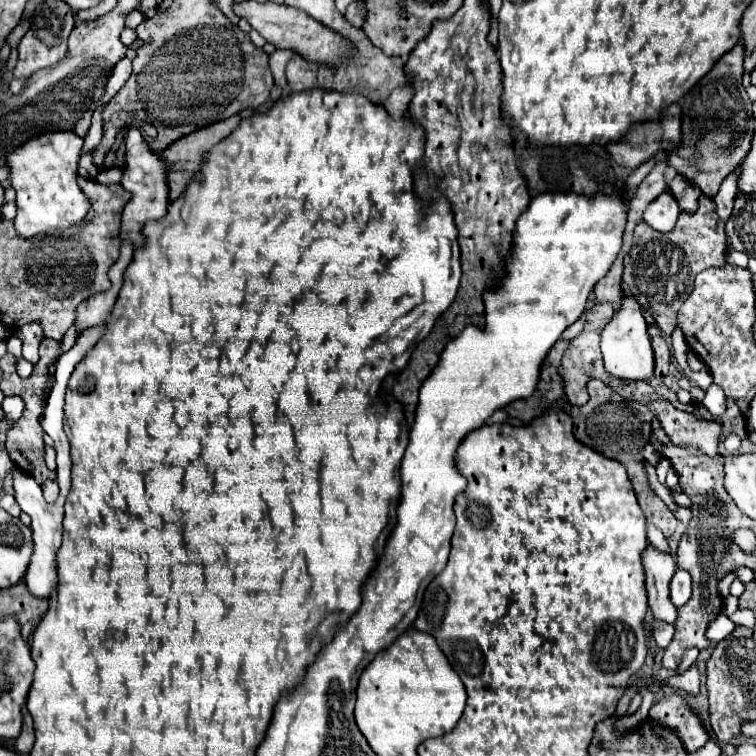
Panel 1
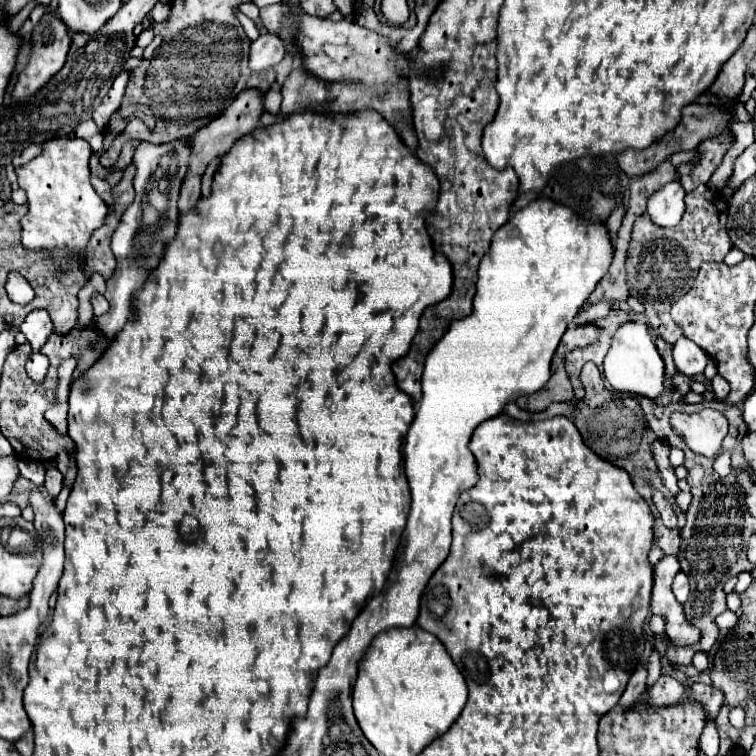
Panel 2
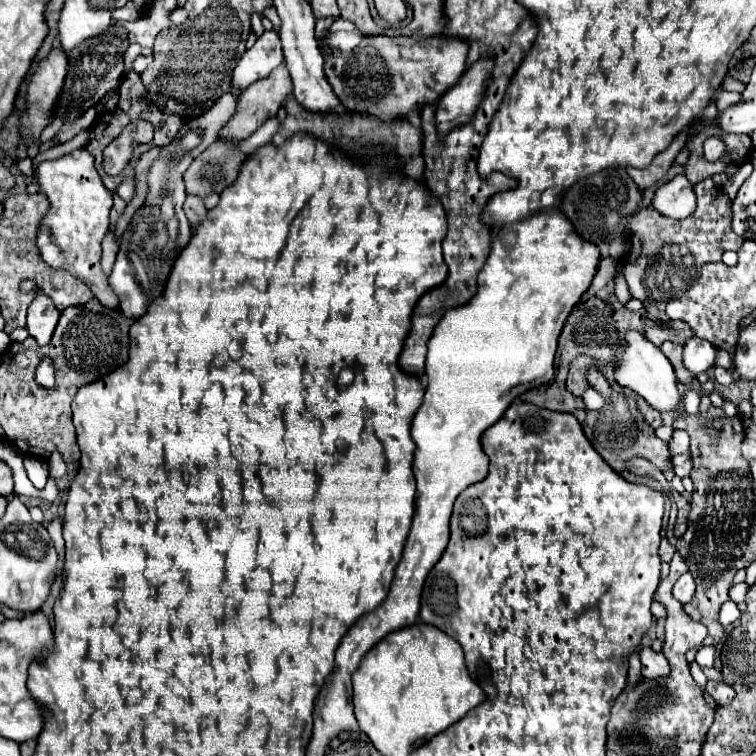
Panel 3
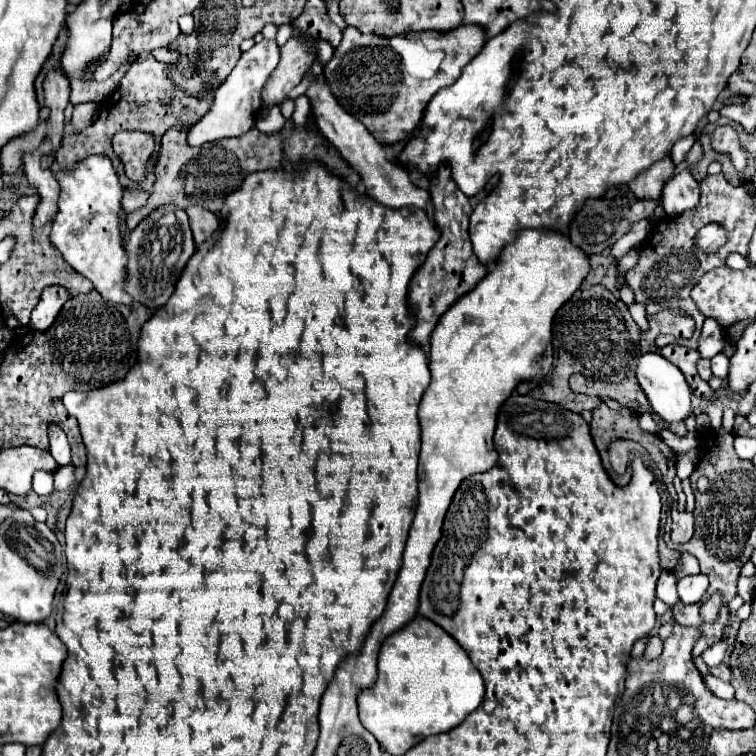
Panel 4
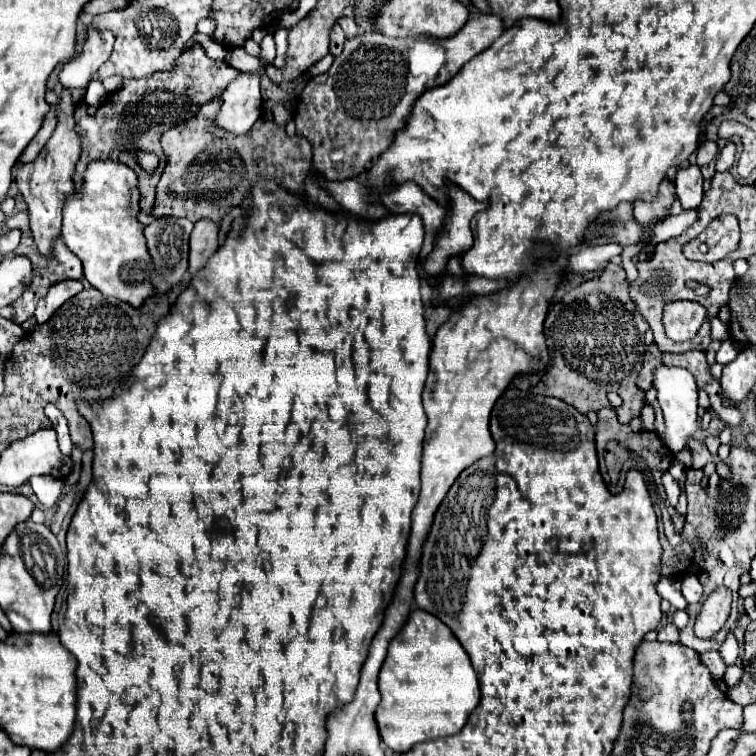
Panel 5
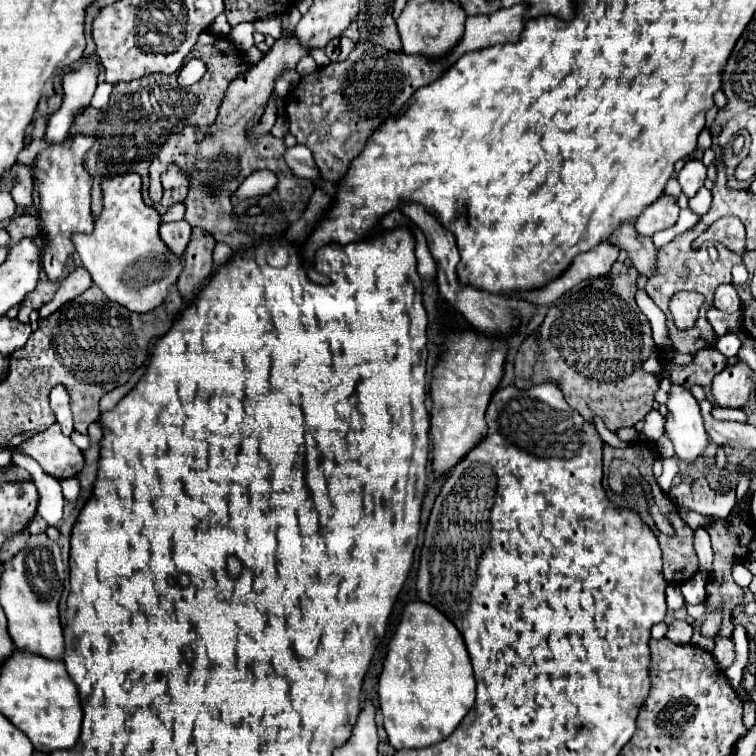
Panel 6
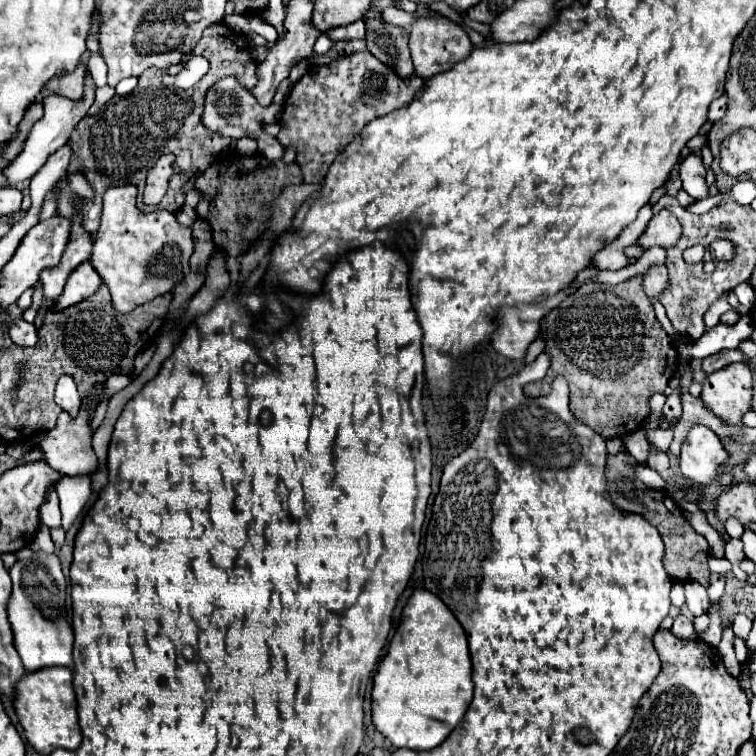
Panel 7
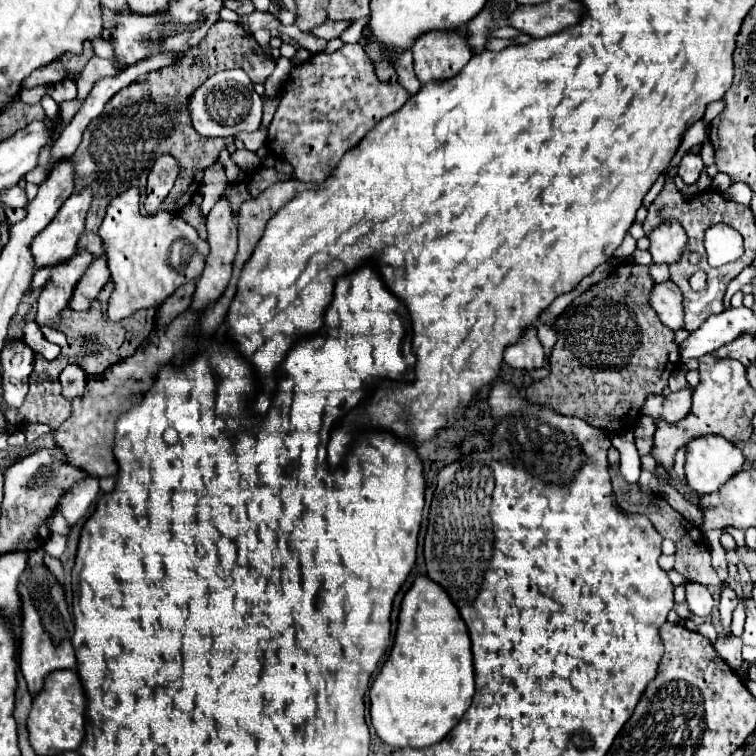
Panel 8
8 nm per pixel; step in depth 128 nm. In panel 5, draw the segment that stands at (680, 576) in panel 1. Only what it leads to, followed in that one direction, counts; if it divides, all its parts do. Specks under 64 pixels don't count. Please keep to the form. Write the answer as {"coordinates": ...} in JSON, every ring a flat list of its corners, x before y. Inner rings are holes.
{"coordinates":[[690,572,684,580,682,580,682,594,688,600,688,604,696,604,702,598,702,584,698,580,696,572]]}

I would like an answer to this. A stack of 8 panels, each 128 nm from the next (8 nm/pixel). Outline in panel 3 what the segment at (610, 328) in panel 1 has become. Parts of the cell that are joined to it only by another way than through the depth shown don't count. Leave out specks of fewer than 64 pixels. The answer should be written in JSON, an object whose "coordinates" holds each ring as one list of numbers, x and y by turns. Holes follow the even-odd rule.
{"coordinates":[[628,332,626,340,628,340,626,352,616,368,616,374,614,374,616,382,620,386,626,386,626,388,634,390,636,394,640,394,658,412,668,412,668,414,680,412,682,394,678,390,678,380,676,380,674,368,668,362,668,358,650,340,646,340,640,332]]}

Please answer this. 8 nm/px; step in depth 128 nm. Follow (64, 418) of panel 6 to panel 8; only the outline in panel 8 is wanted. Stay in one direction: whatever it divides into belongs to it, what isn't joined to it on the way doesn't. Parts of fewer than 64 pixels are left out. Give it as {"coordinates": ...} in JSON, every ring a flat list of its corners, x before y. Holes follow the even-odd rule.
{"coordinates":[[68,364,62,374,60,374,60,382,62,382,62,394,66,398,76,398,84,392,86,386,86,374,82,370,82,366,78,364]]}

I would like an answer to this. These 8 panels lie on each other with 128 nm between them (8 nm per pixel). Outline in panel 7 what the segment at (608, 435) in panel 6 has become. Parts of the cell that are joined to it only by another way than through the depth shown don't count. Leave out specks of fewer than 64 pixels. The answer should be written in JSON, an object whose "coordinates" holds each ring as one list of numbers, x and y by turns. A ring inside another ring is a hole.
{"coordinates":[[636,430,622,438,626,450,639,462,646,464,649,456,649,444,643,430]]}

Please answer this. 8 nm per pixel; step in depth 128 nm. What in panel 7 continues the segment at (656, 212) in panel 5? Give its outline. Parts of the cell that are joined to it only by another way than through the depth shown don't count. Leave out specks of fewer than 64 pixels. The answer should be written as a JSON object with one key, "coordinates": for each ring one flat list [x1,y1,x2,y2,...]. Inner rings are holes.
{"coordinates":[[662,210,660,214,652,216,652,220,648,222,648,228,644,230,644,234,640,236,638,244,648,250,652,246,662,246,664,250,672,248,678,240,682,238,682,228,680,228,680,222,678,218,668,212,668,210]]}

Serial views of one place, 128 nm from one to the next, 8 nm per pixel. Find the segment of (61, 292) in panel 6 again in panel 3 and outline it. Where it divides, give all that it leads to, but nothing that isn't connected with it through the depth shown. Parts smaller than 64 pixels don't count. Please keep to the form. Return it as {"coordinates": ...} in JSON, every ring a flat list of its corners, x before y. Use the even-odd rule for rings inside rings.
{"coordinates":[[38,290,34,302,28,308,28,332,32,338,36,338,36,342,40,344,48,344,52,338,52,332,58,324,60,318,60,310,56,308,54,300,46,294,42,294]]}

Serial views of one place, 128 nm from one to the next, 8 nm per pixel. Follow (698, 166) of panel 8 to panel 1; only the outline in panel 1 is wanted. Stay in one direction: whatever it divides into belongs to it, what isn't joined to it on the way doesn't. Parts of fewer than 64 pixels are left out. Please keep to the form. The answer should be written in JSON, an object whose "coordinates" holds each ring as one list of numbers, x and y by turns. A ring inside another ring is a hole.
{"coordinates":[[668,190,664,194,660,194,656,200,652,200,644,212,644,220,654,230,660,230,660,232,672,230,678,216,680,216,680,206,678,206,676,198,672,196,672,192,668,192]]}

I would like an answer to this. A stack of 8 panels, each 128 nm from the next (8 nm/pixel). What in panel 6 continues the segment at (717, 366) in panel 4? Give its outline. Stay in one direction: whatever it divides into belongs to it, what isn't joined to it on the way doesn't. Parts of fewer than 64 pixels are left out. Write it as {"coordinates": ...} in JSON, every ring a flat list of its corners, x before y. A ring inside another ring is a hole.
{"coordinates":[[728,332,728,334,724,334,724,336,718,336,718,338,716,338,714,348,718,348,724,356,732,358,732,356,736,356,736,354,738,354,738,350,740,350,740,340,738,340,732,332]]}

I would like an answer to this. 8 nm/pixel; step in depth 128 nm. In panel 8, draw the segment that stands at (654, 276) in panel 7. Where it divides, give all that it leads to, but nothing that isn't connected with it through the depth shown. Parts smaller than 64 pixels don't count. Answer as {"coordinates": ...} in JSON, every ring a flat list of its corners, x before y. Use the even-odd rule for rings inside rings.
{"coordinates":[[674,282,656,284,652,290,652,308,660,316,660,320,672,330,684,330,684,296]]}

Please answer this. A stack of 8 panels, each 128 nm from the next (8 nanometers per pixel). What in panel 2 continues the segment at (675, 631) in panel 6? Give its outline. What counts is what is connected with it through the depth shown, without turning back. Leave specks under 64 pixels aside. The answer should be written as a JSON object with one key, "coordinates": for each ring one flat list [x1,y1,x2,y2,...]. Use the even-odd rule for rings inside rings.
{"coordinates":[[662,674,648,690,648,702,652,706,668,706,678,702,682,696,684,696,682,684,678,684,678,680,674,680,668,674]]}

